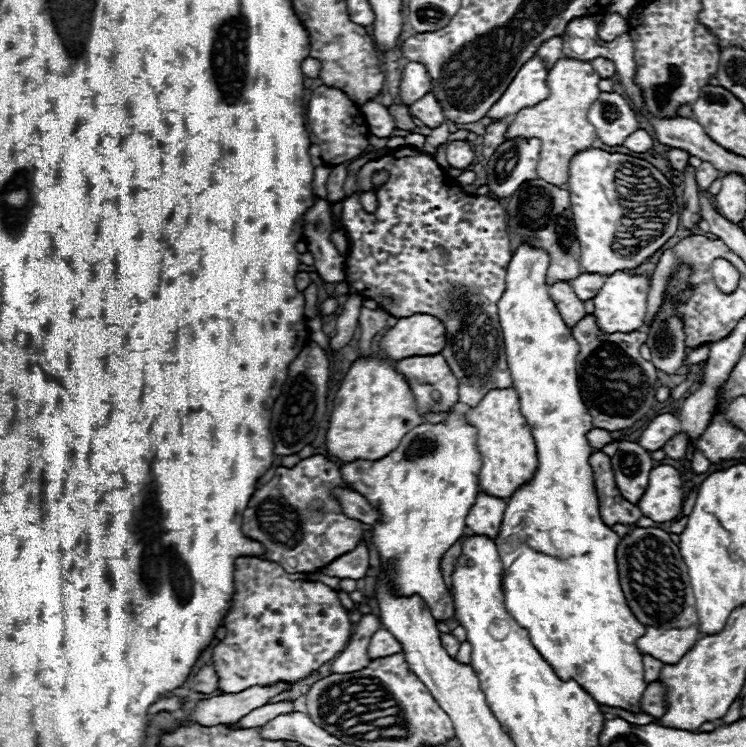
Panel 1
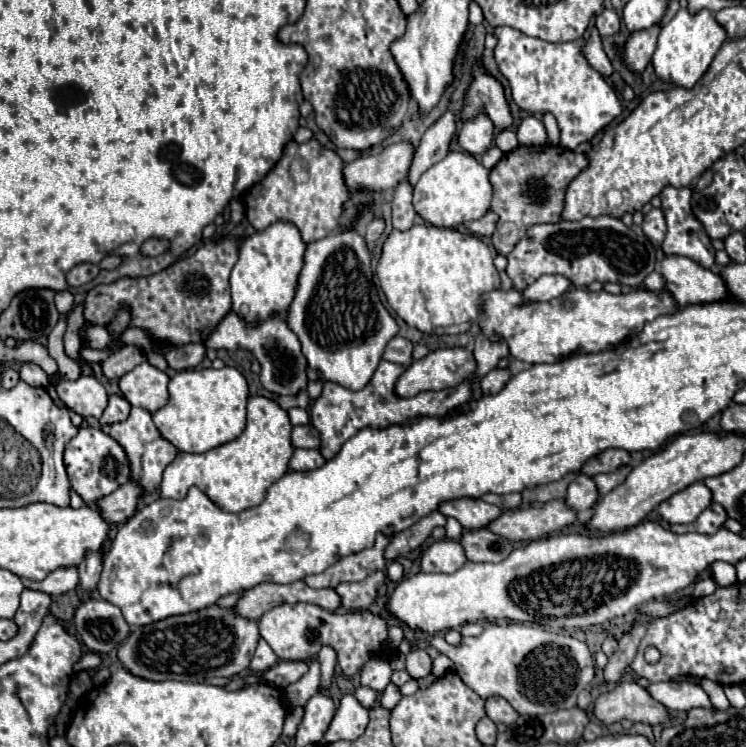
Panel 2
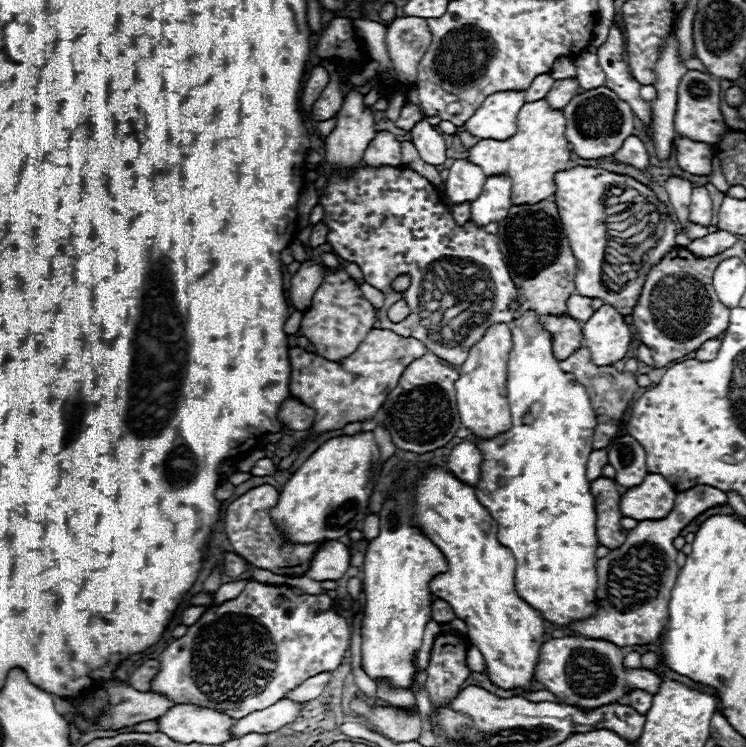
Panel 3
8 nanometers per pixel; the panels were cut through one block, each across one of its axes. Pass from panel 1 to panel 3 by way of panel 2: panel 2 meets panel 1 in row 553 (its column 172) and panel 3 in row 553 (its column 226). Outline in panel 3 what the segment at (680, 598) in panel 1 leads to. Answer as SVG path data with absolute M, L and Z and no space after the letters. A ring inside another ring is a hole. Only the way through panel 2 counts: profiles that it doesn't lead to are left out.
M694 486L686 492L678 492L674 508L666 518L638 522L638 526L626 534L626 542L620 548L610 550L606 558L596 562L596 614L578 622L570 622L566 628L588 638L608 640L620 648L658 640L666 626L666 608L674 580L678 578L678 566L676 560L672 560L672 540L680 536L680 532L698 514L726 502L728 496L722 490L712 486Z

